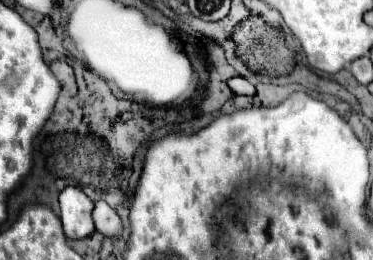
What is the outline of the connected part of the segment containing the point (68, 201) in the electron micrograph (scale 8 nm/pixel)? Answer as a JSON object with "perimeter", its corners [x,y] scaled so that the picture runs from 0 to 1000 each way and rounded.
{"perimeter":[[[180,715],[158,746],[164,785],[164,854],[180,915],[217,923],[255,892],[249,877],[249,777],[244,762],[206,715]]]}

